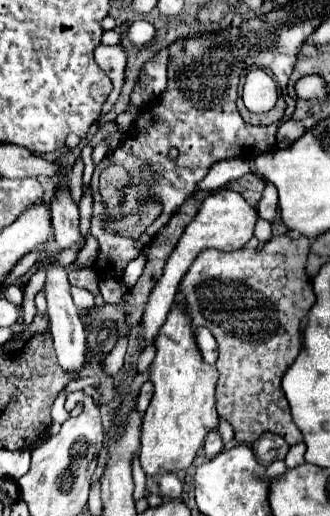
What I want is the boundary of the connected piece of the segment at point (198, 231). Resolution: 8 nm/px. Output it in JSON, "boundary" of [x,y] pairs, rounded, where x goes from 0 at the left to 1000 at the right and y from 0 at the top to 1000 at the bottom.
{"boundary":[[[670,368],[670,372],[652,372],[633,384],[621,384],[603,415],[579,426],[579,434],[555,450],[548,465],[536,469],[524,492],[512,496],[512,504],[500,512],[494,535],[482,539],[482,547],[470,550],[470,558],[458,566],[458,578],[439,593],[439,605],[433,605],[427,628],[421,628],[427,632],[427,667],[445,671],[464,663],[470,647],[482,643],[488,628],[500,624],[500,616],[512,609],[512,597],[530,581],[542,547],[555,543],[561,527],[573,523],[573,516],[585,512],[597,492],[621,481],[658,481],[658,484],[724,484],[724,481],[736,481],[767,461],[773,430],[779,430],[779,403],[748,395],[748,388],[724,372]]]}

